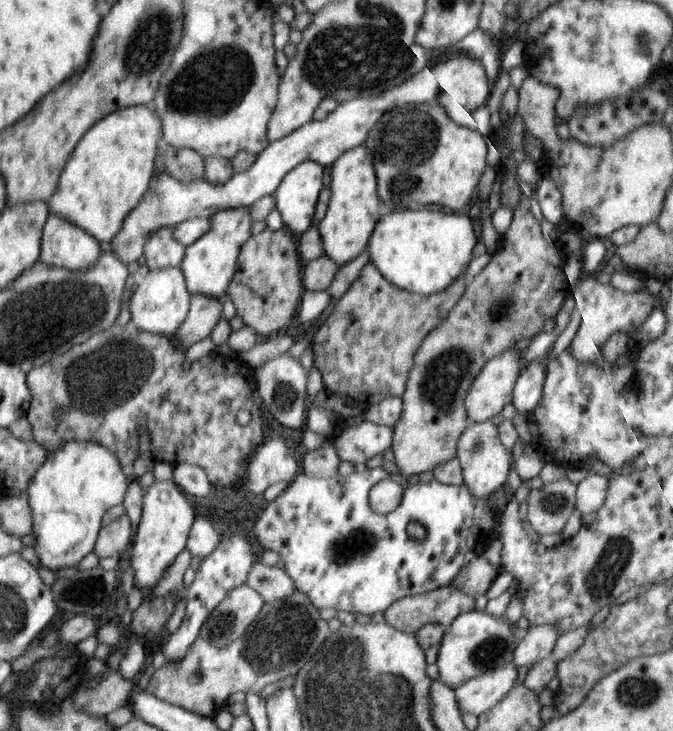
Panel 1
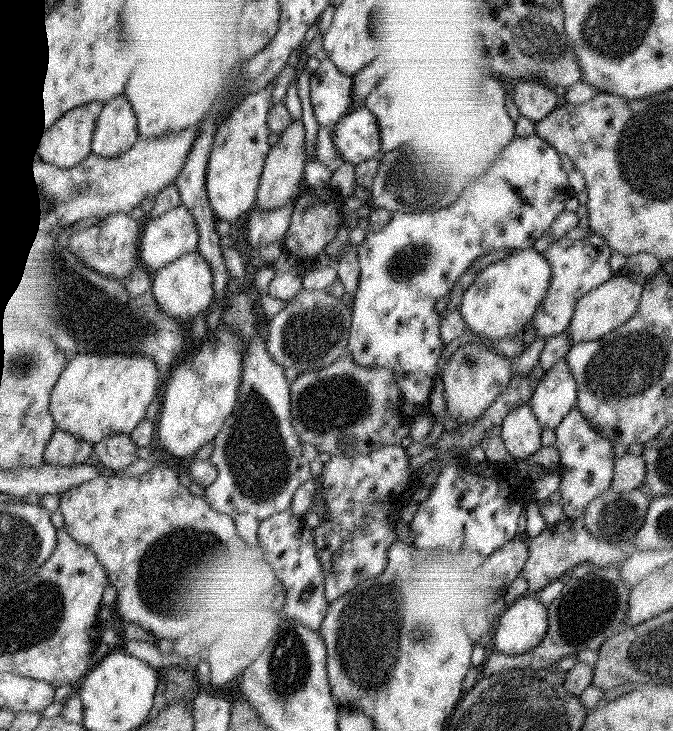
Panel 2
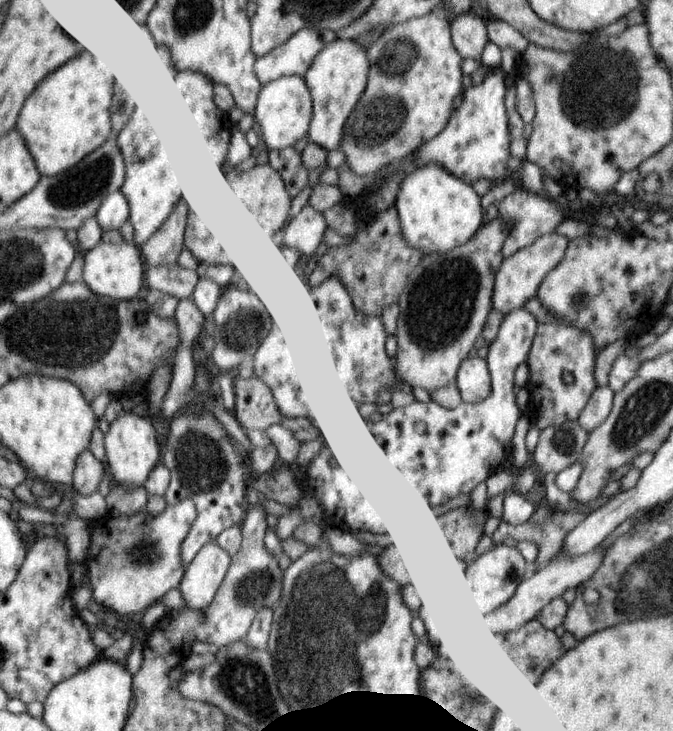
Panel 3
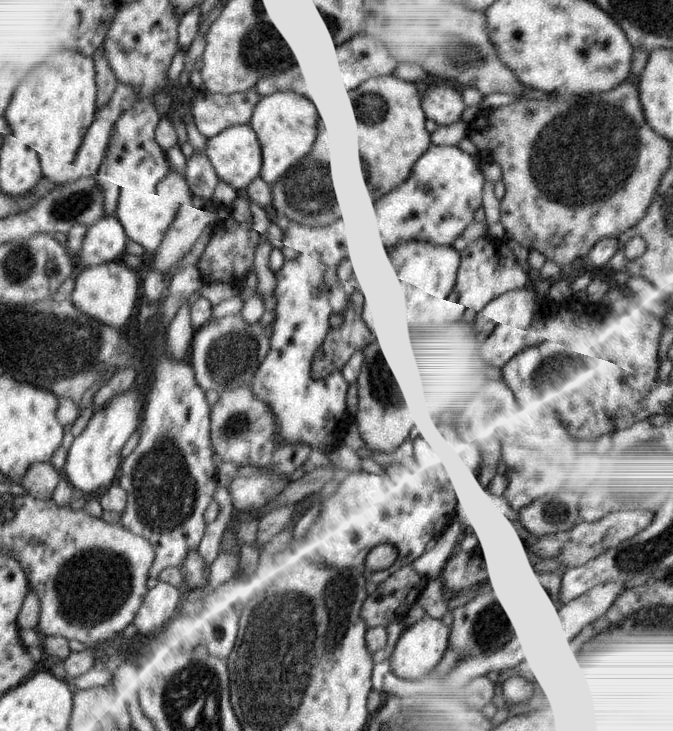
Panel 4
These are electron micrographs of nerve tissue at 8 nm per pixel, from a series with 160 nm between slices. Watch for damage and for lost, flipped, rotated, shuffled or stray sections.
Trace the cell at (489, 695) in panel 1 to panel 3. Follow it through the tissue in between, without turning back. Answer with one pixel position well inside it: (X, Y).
(534, 593)

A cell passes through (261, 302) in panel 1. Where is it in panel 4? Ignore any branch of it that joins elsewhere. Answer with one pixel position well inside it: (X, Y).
(231, 252)

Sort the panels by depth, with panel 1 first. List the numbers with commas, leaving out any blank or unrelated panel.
1, 3, 4, 2

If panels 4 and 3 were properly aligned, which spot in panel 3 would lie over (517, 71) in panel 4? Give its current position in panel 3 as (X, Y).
(530, 7)

